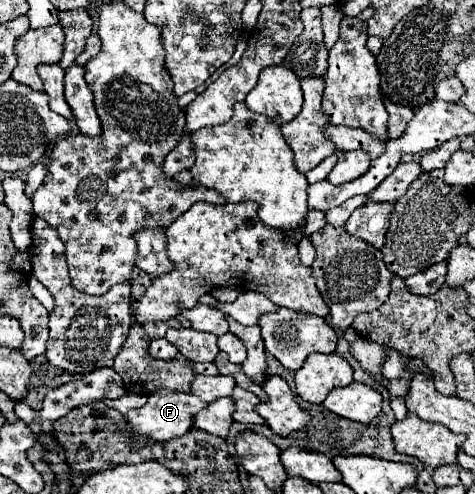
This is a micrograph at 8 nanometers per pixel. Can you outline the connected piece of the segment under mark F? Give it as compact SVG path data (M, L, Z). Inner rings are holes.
M158 389L158 391L150 393L144 407L130 409L124 415L124 423L130 425L128 431L132 435L146 435L154 441L168 441L172 437L184 435L192 427L192 415L198 413L200 409L204 409L204 407L206 407L204 401L200 401L192 393L182 393L182 391L172 391L172 389Z

